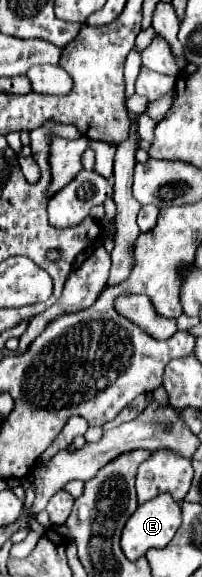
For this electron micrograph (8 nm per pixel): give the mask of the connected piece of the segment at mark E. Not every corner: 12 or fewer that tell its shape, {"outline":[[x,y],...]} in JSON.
{"outline":[[164,493],[138,505],[122,531],[130,561],[172,541],[182,509]]}

